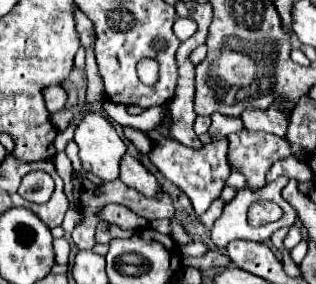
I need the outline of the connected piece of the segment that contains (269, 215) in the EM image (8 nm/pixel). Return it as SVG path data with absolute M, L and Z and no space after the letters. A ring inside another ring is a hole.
M269 200L253 202L253 206L249 208L249 224L251 226L263 226L263 224L275 222L279 216L281 216L281 208Z

